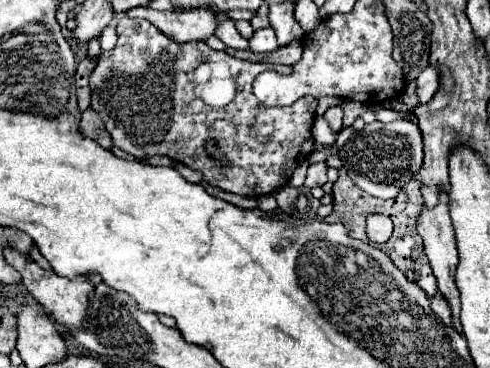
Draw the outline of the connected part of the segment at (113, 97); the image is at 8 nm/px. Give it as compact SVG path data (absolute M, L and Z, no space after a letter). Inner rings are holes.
M122 17L116 27L118 33L118 43L112 51L104 51L96 67L90 75L90 89L92 89L92 101L90 107L100 115L104 121L108 133L112 135L112 141L116 147L122 151L146 159L154 155L166 155L170 159L176 159L192 169L198 169L204 173L204 179L220 187L224 191L236 193L236 195L246 195L246 197L260 197L274 193L282 185L288 183L292 171L308 157L308 153L314 149L312 141L312 121L314 121L314 111L316 111L315 99L306 95L290 105L290 107L264 107L258 103L256 95L252 93L252 81L256 75L262 71L278 71L282 75L292 73L290 65L270 65L270 63L248 63L242 59L234 59L224 51L214 51L210 49L204 41L190 41L190 43L176 43L162 35L150 21L144 19L130 19ZM202 61L226 61L230 67L230 73L236 81L236 99L234 105L228 103L226 109L210 107L206 105L196 93L194 93L194 69ZM206 139L218 141L218 147L222 153L228 157L228 165L218 163L216 159L210 159L204 151Z

